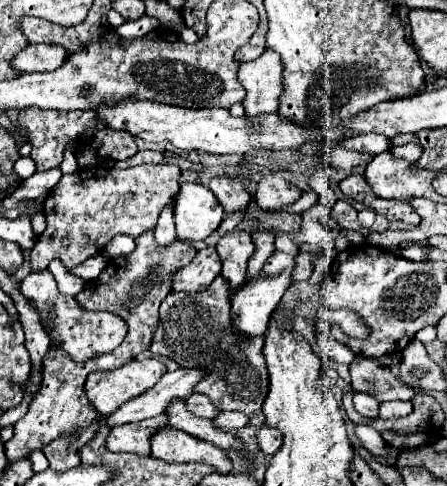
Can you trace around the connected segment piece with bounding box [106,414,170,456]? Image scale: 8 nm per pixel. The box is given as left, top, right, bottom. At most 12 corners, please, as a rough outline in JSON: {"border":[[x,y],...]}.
{"border":[[166,414],[116,426],[106,448],[148,456],[150,438],[170,428]]}

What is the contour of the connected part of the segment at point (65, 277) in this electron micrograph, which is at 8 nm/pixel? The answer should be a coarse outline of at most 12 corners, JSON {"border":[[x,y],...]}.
{"border":[[60,262],[50,264],[60,292],[76,296],[86,280],[66,272]]}

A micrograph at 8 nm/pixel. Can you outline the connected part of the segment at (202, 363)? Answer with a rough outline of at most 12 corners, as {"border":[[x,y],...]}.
{"border":[[228,280],[170,292],[150,352],[196,392],[264,424],[264,338],[230,330]]}

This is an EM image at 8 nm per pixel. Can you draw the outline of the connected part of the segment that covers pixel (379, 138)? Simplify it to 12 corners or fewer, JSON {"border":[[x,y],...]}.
{"border":[[364,134],[343,141],[350,151],[376,156],[391,141],[382,134]]}

